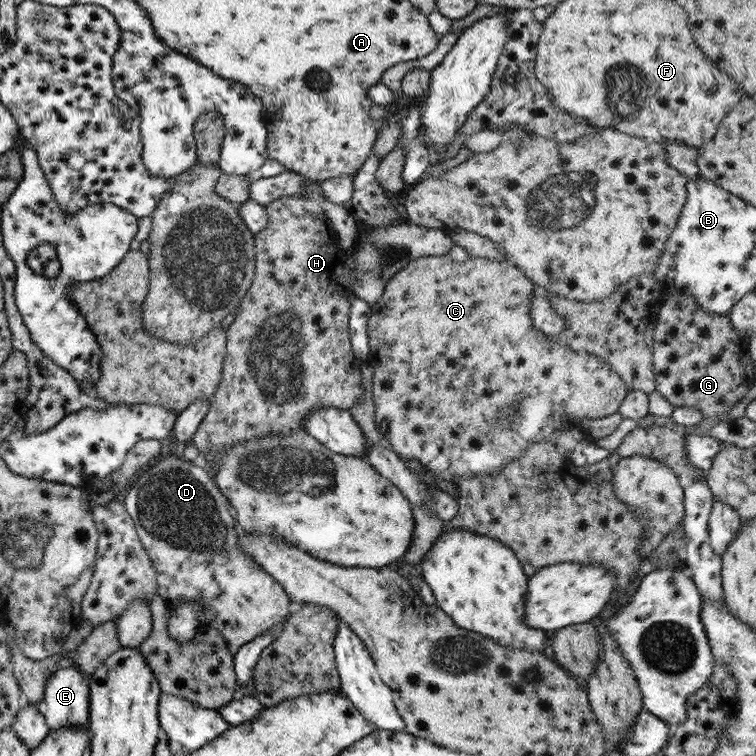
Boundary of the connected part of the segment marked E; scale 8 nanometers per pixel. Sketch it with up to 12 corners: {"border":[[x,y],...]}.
{"border":[[75,666],[45,681],[49,730],[88,726],[87,674]]}

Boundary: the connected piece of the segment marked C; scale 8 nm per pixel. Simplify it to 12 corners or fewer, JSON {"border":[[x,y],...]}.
{"border":[[415,258],[367,319],[376,429],[438,481],[627,388],[509,261]]}

